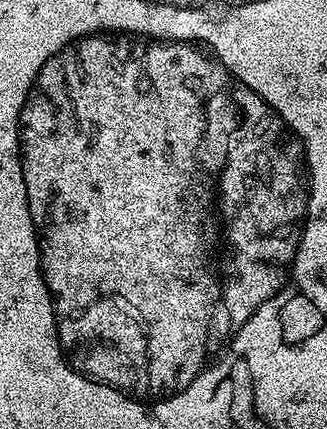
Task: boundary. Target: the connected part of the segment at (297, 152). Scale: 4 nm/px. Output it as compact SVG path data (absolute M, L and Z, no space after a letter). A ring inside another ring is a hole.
M88 36L77 38L65 48L61 48L49 60L45 60L43 67L37 72L35 83L31 85L23 111L19 114L19 140L21 143L21 161L23 164L23 179L31 219L35 225L35 237L39 239L39 264L43 268L43 279L47 290L51 294L51 303L55 309L55 321L59 327L59 343L63 346L63 353L67 356L74 370L87 375L95 382L111 386L136 400L162 400L179 394L190 382L203 373L212 356L218 355L228 345L229 339L239 327L246 324L249 316L265 304L274 294L283 289L289 278L292 262L299 250L299 235L307 217L307 195L309 193L309 175L305 165L303 144L296 135L287 129L283 117L276 114L273 107L257 92L249 89L244 82L236 78L206 49L189 42L164 42L162 40L144 40L139 36Z

